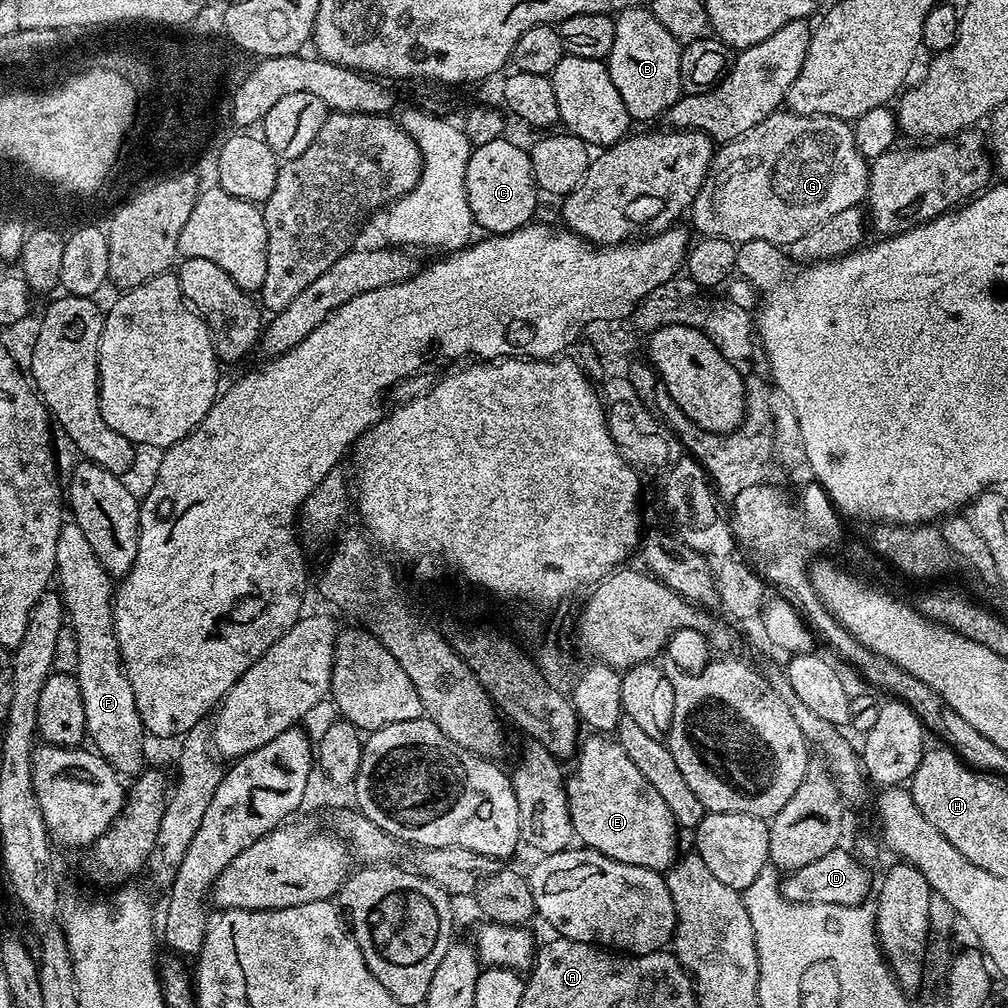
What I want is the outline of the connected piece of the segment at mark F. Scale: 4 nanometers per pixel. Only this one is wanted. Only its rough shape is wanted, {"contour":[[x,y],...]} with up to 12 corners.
{"contour":[[73,522],[55,579],[87,735],[117,773],[146,733],[116,641],[114,580]]}

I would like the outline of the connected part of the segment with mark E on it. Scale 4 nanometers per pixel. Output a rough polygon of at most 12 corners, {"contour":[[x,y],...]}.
{"contour":[[585,735],[566,787],[575,839],[659,873],[676,819],[619,740]]}

